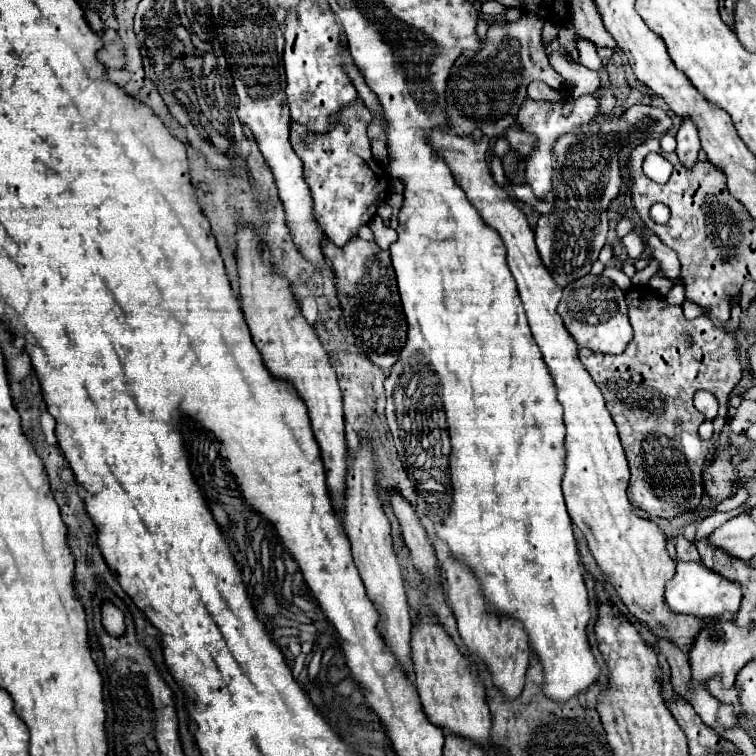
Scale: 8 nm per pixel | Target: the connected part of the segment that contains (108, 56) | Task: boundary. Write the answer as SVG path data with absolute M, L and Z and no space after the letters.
M104 29L102 31L102 41L104 41L104 47L98 51L98 61L104 65L104 67L116 67L120 69L124 65L124 59L120 53L124 53L124 49L120 47L120 39L116 35L114 29Z

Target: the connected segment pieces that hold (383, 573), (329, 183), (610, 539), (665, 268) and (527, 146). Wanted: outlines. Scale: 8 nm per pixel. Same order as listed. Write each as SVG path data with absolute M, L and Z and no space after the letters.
M360 447L356 451L354 461L350 463L348 475L346 475L346 505L344 505L344 527L346 535L352 545L352 557L360 571L360 577L366 585L366 593L370 601L374 603L376 611L380 613L378 621L378 633L384 639L384 643L394 653L398 665L406 675L412 671L412 659L410 659L410 639L412 639L412 617L408 599L404 593L404 579L400 565L396 561L394 549L392 549L392 537L390 537L390 523L384 515L382 503L376 495L376 477L374 477L376 461L374 455L368 451L368 447Z
M360 99L338 113L338 125L324 137L304 135L300 123L290 125L290 143L304 163L304 181L310 187L314 201L316 221L322 225L324 235L336 245L344 247L350 239L358 237L358 229L376 215L378 205L386 199L390 175L378 165L370 153L370 139L366 127L372 121L370 111Z
M434 127L428 135L428 143L446 161L454 175L454 181L462 187L462 191L466 191L468 201L474 203L482 221L498 231L506 247L506 261L510 273L516 279L534 341L542 351L544 363L554 379L558 401L564 407L566 471L562 479L562 491L572 523L576 523L584 533L588 549L592 551L598 567L602 569L622 603L628 607L628 611L636 619L644 621L652 631L658 627L658 623L664 623L666 631L658 631L658 635L672 639L686 653L696 631L700 631L702 619L674 615L664 603L664 585L674 577L676 563L666 553L666 537L662 529L656 523L638 517L630 507L626 493L630 471L616 425L604 405L600 389L596 387L588 371L584 371L578 359L576 341L566 331L562 317L556 313L562 289L552 281L550 273L540 261L540 255L536 253L534 231L530 229L524 213L512 203L508 193L494 183L490 175L490 169L484 161L488 139L484 137L480 143L474 143L470 137L458 137L450 131L444 131L442 127Z
M642 225L642 227L638 227L638 231L642 233L642 237L644 237L648 249L650 249L652 255L654 255L654 259L660 263L658 273L664 275L664 277L668 277L670 281L678 283L678 281L680 281L680 261L678 261L676 253L674 253L672 249L668 249L668 247L660 241L660 237L658 237L654 231L650 231L648 227Z
M510 127L510 129L504 133L504 139L510 143L510 149L512 149L512 151L518 151L520 155L528 155L528 151L532 151L534 139L532 139L528 133L520 131L518 127Z

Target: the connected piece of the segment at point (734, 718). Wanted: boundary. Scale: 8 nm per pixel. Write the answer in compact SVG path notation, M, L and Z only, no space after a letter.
M720 703L720 709L718 709L718 725L722 729L732 729L734 725L738 725L738 715L734 713L732 709L732 703Z

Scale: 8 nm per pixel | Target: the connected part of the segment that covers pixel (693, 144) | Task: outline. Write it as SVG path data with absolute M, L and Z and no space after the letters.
M682 119L676 141L678 141L676 155L680 157L684 167L692 167L696 163L696 157L698 157L698 151L700 151L698 131L696 131L696 123L692 119Z

